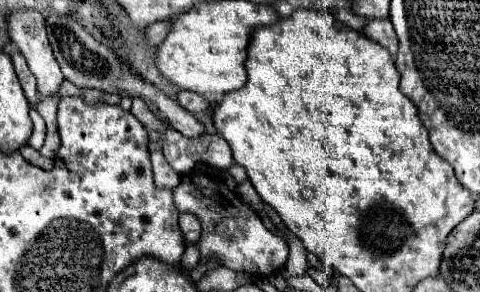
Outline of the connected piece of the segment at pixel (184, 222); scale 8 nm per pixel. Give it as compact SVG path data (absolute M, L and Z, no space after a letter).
M181 214L179 216L179 226L187 238L187 242L197 242L201 236L201 222L197 220L197 216L193 214Z

